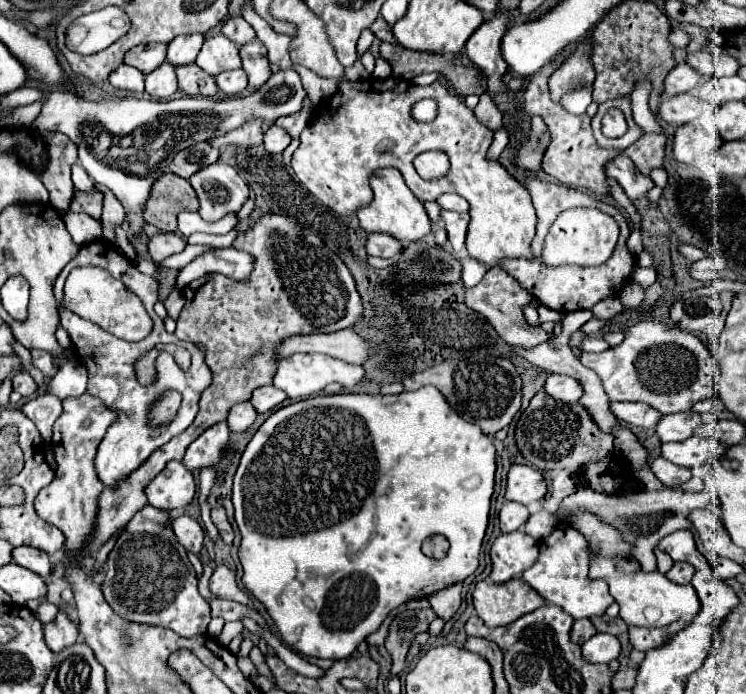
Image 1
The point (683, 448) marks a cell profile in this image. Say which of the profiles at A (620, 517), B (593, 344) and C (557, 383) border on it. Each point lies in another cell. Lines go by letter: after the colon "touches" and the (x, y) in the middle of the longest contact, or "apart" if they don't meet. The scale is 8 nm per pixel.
A: apart
B: apart
C: apart

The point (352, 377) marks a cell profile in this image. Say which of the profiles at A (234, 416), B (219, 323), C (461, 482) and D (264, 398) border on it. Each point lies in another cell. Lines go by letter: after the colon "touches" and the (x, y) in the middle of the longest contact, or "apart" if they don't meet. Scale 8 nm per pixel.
A: apart
B: touches (274, 372)
C: touches (309, 397)
D: touches (280, 389)

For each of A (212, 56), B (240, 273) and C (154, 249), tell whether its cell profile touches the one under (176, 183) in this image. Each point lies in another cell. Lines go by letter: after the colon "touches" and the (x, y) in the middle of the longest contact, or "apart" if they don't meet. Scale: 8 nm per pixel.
A: apart
B: apart
C: touches (168, 231)

